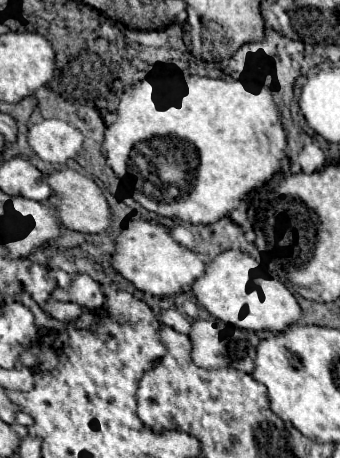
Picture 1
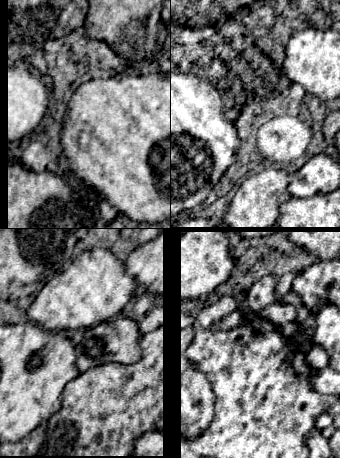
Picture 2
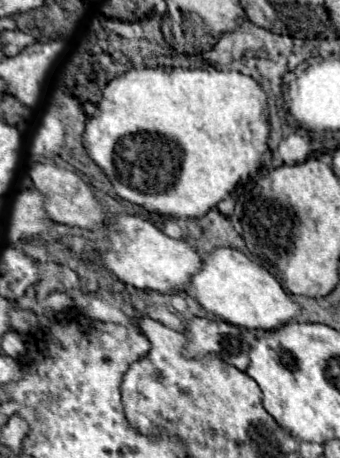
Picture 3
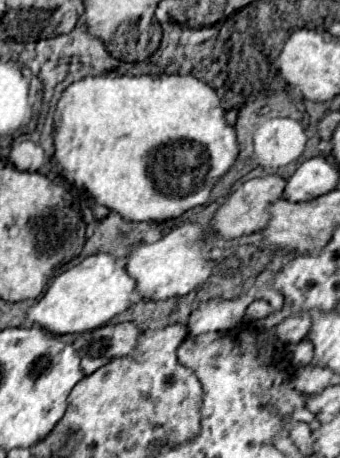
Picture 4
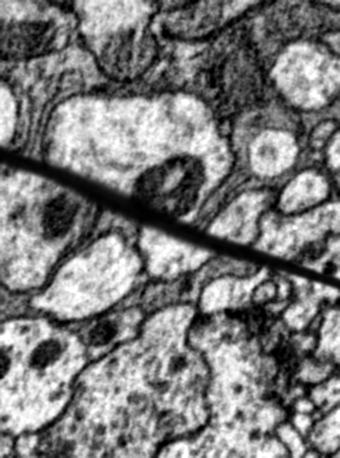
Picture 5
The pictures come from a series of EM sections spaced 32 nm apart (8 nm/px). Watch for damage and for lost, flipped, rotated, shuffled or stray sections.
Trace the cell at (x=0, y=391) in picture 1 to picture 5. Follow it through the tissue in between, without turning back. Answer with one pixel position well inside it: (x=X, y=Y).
(x=329, y=394)

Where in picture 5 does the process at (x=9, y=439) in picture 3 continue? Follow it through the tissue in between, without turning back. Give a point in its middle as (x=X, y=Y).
(x=302, y=422)

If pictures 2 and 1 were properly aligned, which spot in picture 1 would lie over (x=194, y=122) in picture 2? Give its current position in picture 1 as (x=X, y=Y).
(x=146, y=124)

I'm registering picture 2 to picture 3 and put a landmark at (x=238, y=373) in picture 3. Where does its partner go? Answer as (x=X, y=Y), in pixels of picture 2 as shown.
(x=84, y=375)

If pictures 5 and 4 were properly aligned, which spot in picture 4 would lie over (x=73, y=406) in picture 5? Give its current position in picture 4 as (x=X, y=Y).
(x=65, y=422)

